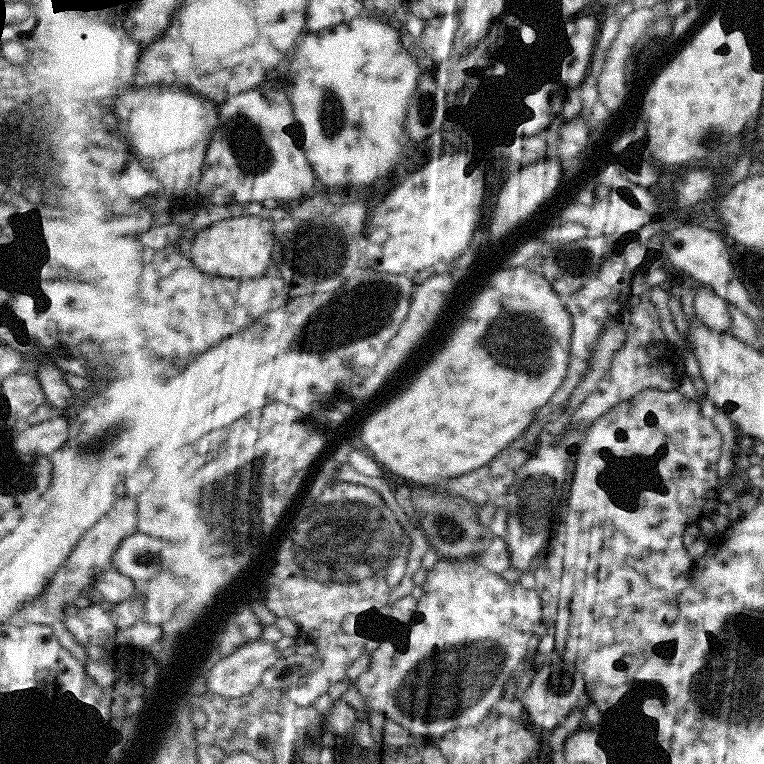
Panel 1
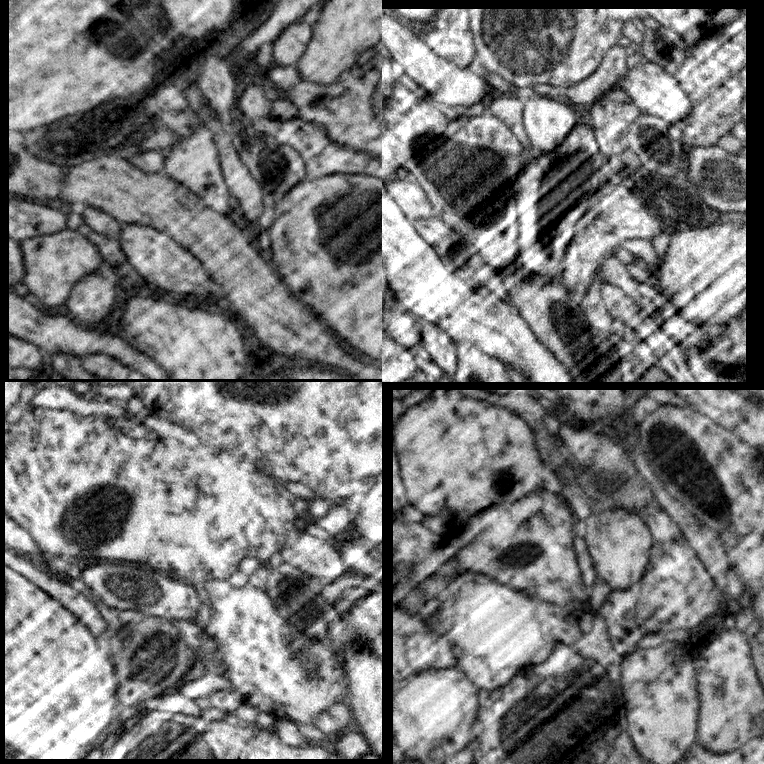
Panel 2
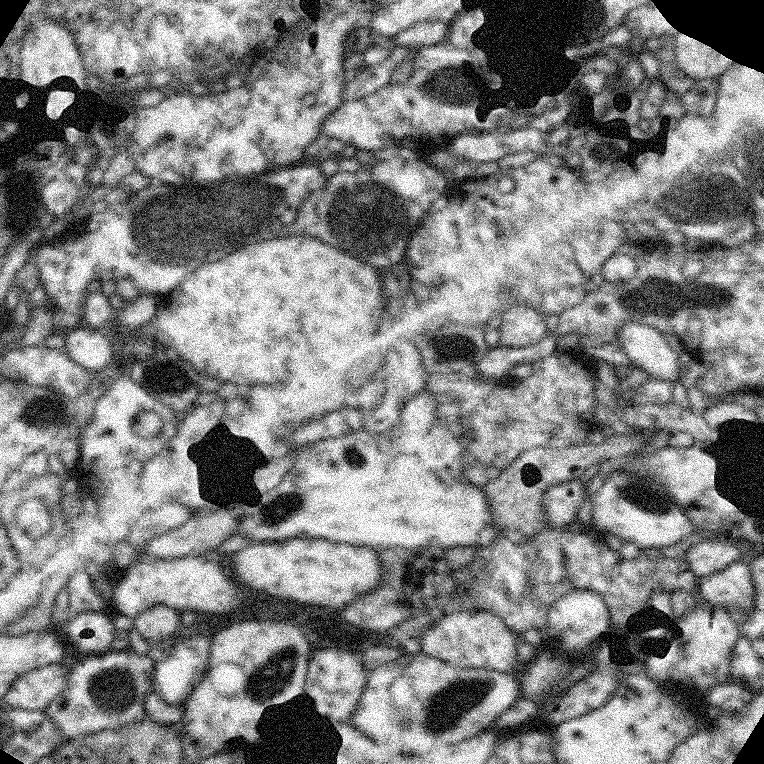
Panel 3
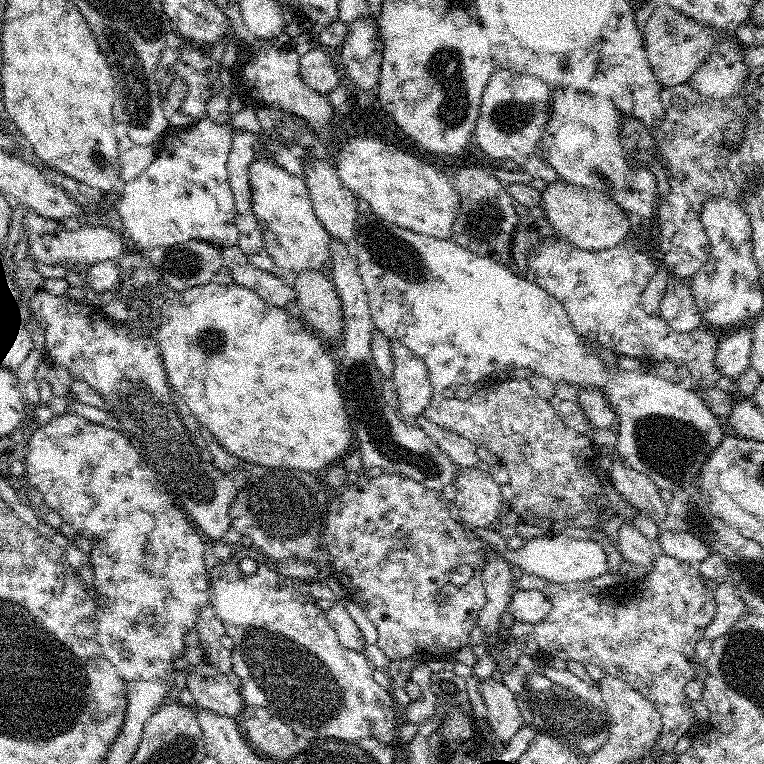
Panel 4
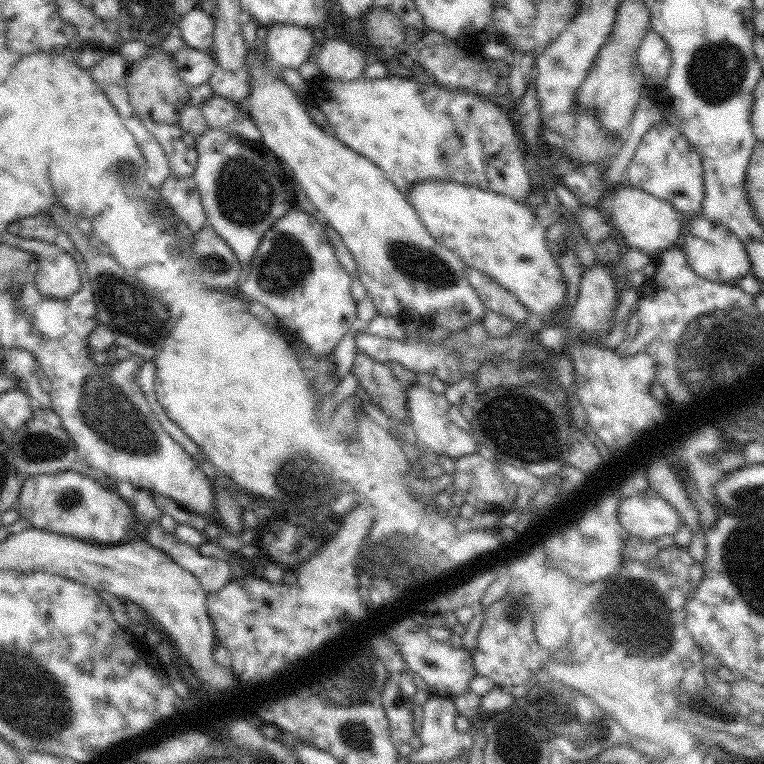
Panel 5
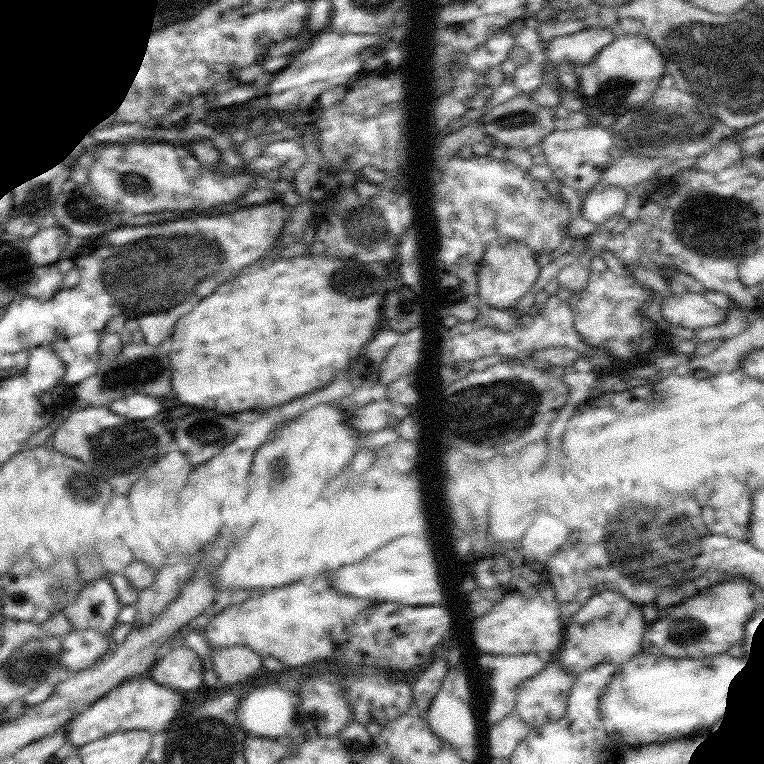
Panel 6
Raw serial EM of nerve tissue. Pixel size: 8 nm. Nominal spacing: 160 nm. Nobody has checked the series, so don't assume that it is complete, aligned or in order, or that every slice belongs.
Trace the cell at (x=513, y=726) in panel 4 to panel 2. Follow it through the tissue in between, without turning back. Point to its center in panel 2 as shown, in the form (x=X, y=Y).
(x=655, y=91)

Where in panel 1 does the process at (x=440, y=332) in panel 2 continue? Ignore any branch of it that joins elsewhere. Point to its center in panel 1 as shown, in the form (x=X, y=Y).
(x=40, y=440)

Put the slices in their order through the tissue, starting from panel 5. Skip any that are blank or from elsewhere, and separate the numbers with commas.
5, 6, 3, 4, 1, 2

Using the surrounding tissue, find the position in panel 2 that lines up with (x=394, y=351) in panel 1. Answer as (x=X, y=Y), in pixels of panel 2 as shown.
(x=707, y=411)

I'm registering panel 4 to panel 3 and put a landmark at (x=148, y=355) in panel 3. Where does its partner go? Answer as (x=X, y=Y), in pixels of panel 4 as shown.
(x=166, y=274)

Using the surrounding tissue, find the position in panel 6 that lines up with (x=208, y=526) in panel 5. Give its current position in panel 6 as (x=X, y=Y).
(x=272, y=205)

